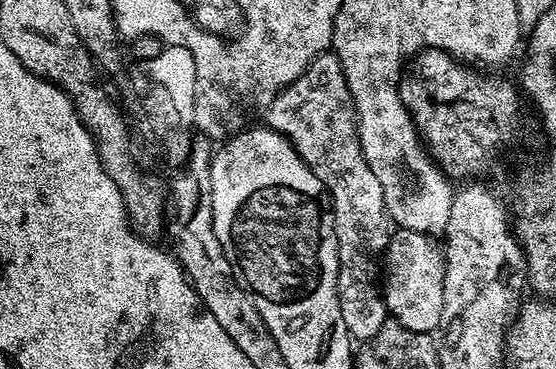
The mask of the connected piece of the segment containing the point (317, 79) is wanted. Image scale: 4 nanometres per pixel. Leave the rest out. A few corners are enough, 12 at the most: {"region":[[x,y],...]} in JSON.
{"region":[[329,51],[266,125],[328,188],[338,303],[363,343],[389,320],[390,218]]}

